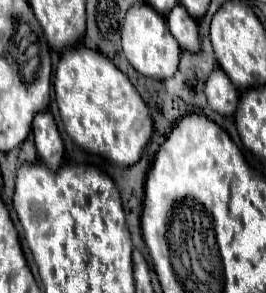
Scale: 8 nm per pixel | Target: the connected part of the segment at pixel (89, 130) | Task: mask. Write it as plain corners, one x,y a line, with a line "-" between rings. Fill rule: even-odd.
86,46
64,50
54,76
54,92
62,124
78,148
96,152
116,166
132,166
140,160
152,136
152,116
128,76
112,60

